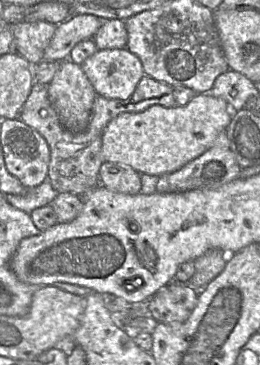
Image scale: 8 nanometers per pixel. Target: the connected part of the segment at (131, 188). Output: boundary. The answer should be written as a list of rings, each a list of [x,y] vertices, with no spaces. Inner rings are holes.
[[[103,162],[99,172],[99,182],[113,192],[129,195],[141,193],[140,173],[119,163]]]

